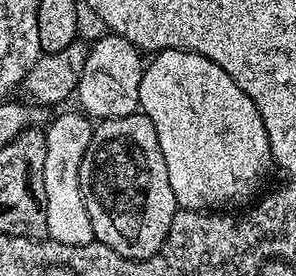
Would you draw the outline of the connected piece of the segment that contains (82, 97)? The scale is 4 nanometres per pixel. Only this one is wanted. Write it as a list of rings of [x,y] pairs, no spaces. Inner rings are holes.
[[[110,31],[86,50],[84,71],[80,71],[76,98],[81,112],[91,119],[107,121],[139,112],[140,79],[144,68],[143,54],[128,39]],[[143,57],[143,61],[142,61]]]

